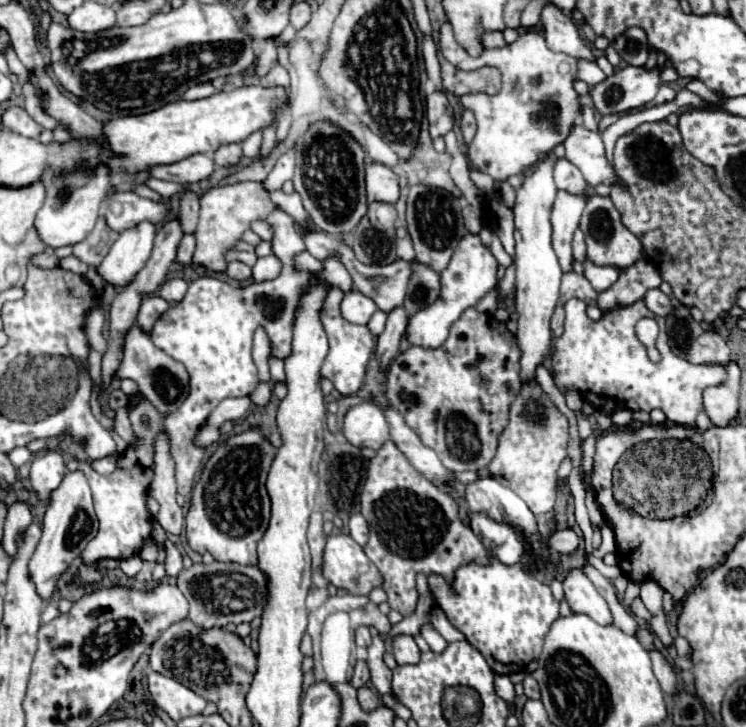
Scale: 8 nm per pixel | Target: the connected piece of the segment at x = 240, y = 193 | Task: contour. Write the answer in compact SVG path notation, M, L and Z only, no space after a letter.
M237 183L237 185L223 185L209 189L201 197L199 225L195 231L197 249L193 255L193 267L205 265L213 273L223 273L227 269L225 253L241 241L241 235L251 227L253 221L267 219L267 215L275 209L279 207L275 207L275 203L269 199L261 183Z

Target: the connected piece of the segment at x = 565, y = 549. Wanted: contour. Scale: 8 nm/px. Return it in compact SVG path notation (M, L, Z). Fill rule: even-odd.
M563 529L563 531L553 531L549 537L549 547L555 549L557 553L575 553L579 549L579 537L573 529Z

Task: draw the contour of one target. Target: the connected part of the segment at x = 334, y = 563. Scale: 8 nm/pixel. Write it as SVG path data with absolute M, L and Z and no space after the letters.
M347 533L331 535L327 539L323 575L329 579L329 583L333 583L339 589L345 589L351 595L369 595L371 589L383 585L383 575L379 573L379 569L375 567L375 563L371 563L371 559L365 555L363 547L357 545Z

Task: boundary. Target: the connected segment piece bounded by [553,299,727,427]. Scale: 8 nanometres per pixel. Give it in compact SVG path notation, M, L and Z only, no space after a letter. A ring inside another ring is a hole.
M569 299L565 303L565 331L559 339L555 339L553 347L553 379L561 393L567 389L575 389L581 393L581 397L591 403L595 409L611 415L617 409L631 409L631 411L651 411L661 409L667 415L667 421L683 427L695 427L695 419L699 411L703 411L703 391L707 387L717 387L727 381L727 371L719 365L693 365L687 359L681 359L671 353L667 343L667 331L665 331L665 319L653 315L643 299L631 303L631 305L617 305L603 313L599 321L591 321L585 317L585 303L579 299ZM643 317L653 317L659 323L659 337L655 347L661 353L661 361L653 363L647 355L647 347L637 339L635 325Z

